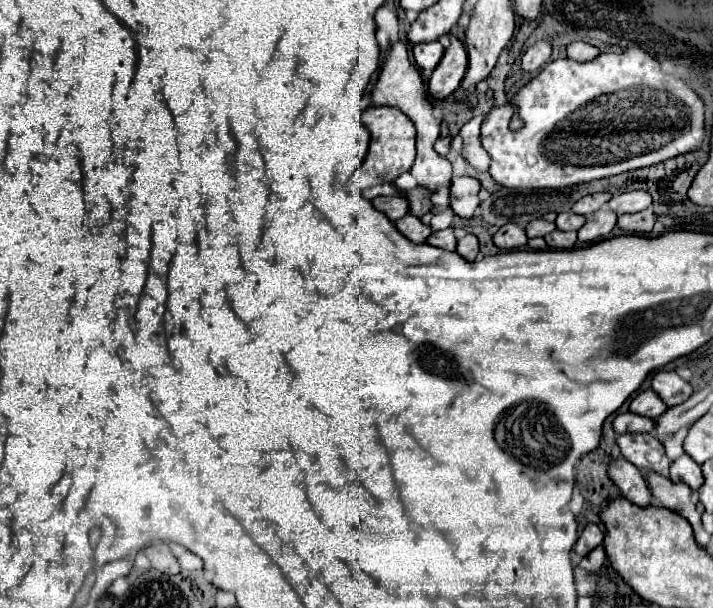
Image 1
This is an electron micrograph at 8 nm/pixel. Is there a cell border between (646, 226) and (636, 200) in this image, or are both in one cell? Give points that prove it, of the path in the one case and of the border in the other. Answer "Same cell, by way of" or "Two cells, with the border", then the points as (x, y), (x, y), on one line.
Two cells, with the border (618, 216), (627, 213), (638, 213), (639, 211), (644, 211), (648, 208)

